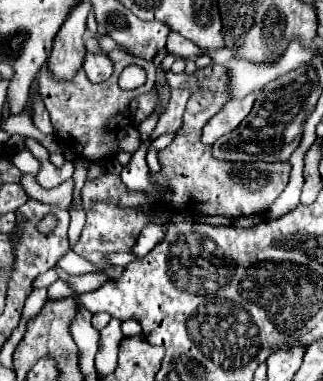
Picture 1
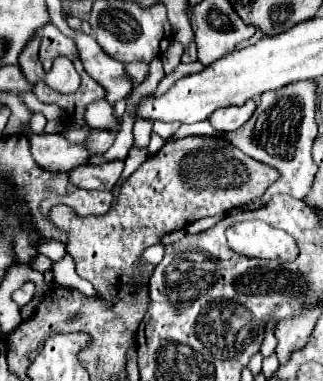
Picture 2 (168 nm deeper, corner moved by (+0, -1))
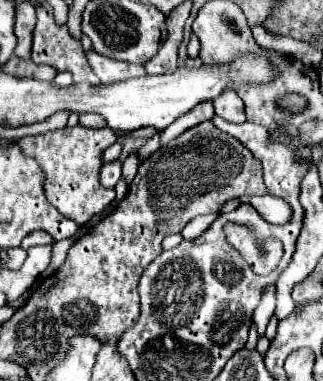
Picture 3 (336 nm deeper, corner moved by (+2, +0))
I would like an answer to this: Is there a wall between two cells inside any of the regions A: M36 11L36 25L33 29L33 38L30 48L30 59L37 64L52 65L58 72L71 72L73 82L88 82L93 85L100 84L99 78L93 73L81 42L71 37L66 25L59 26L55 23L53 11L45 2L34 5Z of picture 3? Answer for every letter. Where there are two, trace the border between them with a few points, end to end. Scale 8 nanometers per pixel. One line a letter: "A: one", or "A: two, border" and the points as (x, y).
A: one

